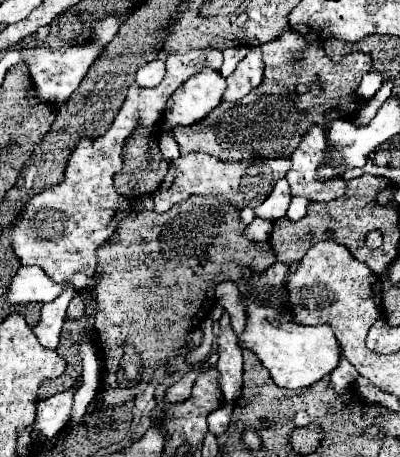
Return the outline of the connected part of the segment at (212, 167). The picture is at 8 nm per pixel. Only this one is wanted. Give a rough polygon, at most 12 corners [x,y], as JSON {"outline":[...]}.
{"outline":[[288,158],[171,161],[153,193],[167,211],[189,195],[261,205],[291,168]]}

